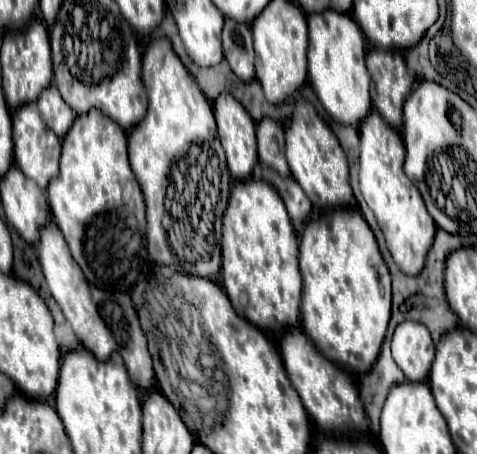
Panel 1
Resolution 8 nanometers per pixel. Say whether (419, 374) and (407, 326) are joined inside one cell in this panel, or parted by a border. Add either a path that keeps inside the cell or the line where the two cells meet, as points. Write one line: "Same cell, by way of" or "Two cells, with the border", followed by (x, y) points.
Same cell, by way of (415, 357), (415, 340)

